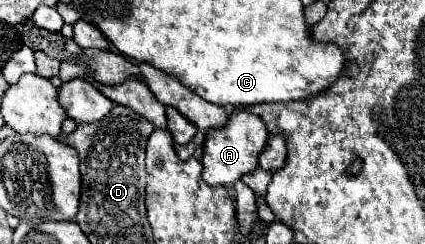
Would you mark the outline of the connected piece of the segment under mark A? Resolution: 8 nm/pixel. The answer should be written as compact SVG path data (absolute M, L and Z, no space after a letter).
M233 108L225 126L213 128L207 132L207 138L203 144L203 160L201 160L203 180L209 186L231 186L245 172L255 170L257 168L257 156L265 148L267 136L269 136L269 132L257 114L253 114L245 108Z

